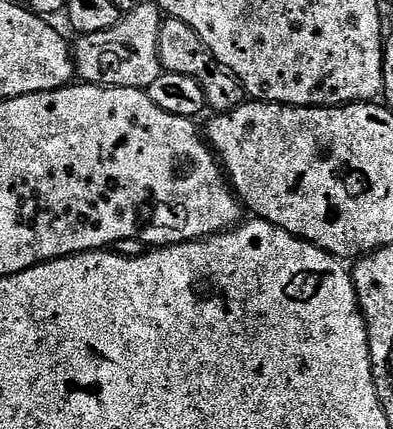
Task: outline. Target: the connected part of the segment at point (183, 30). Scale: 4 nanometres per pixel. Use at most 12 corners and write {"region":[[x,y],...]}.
{"region":[[191,25],[159,29],[162,72],[199,81],[206,108],[246,102],[243,85],[199,41]]}

